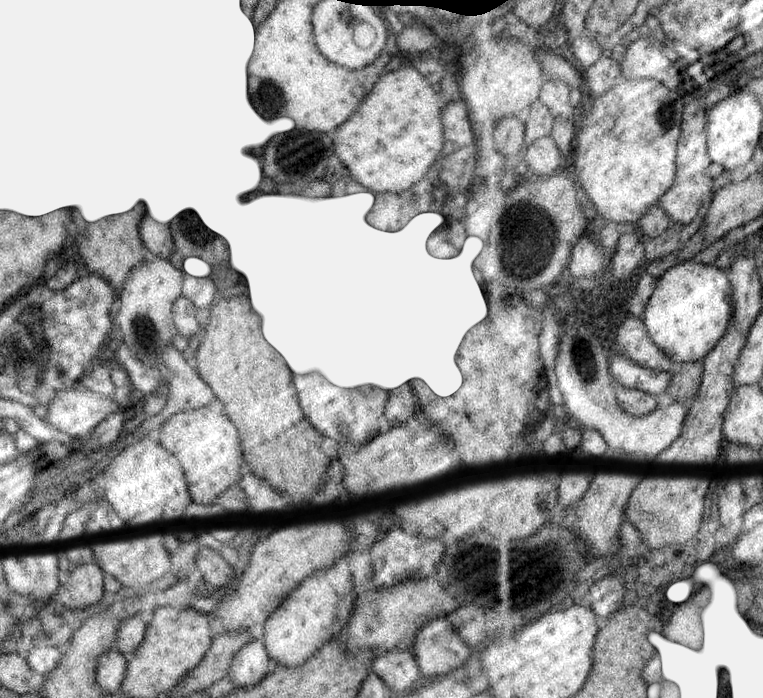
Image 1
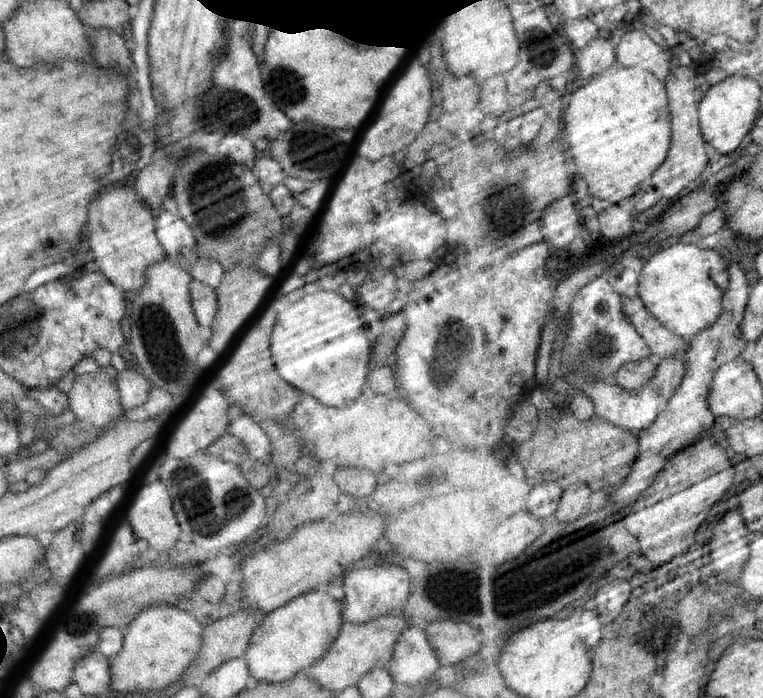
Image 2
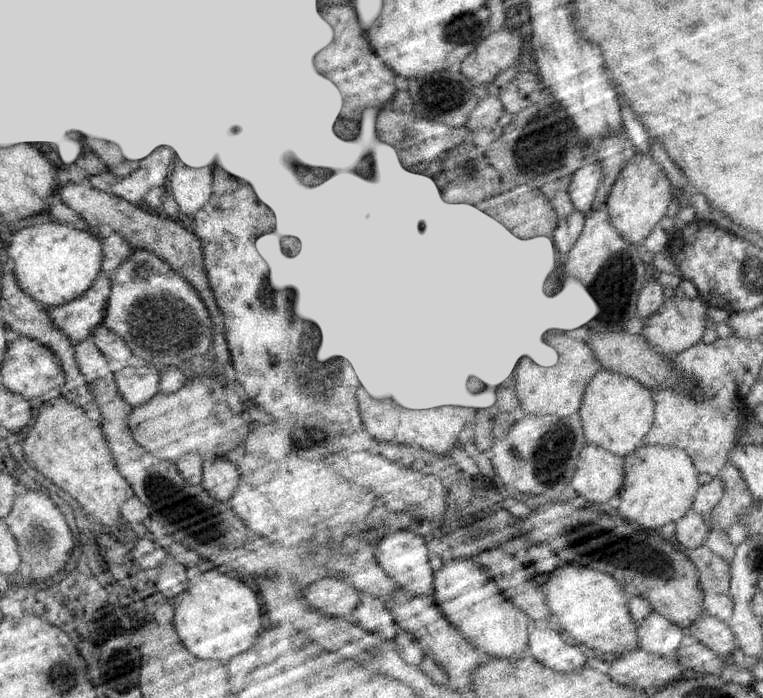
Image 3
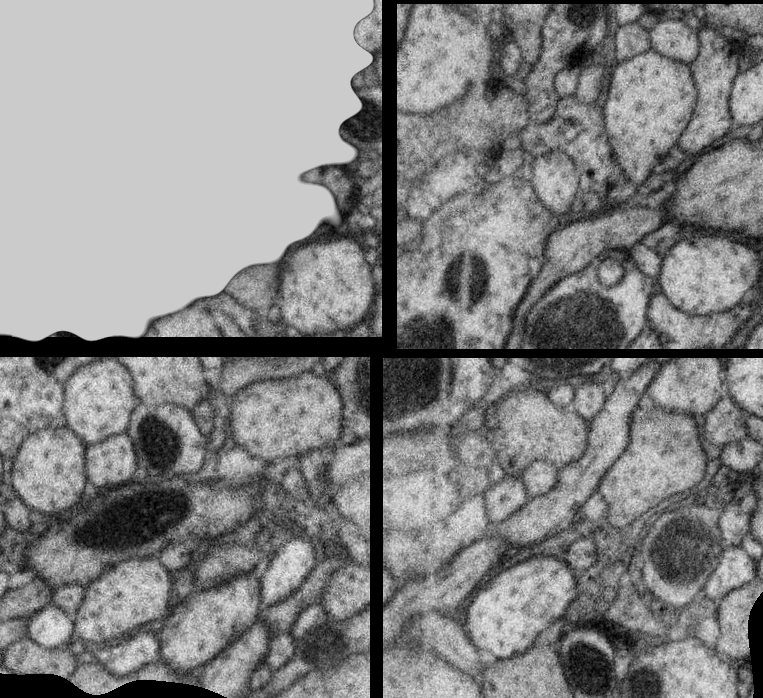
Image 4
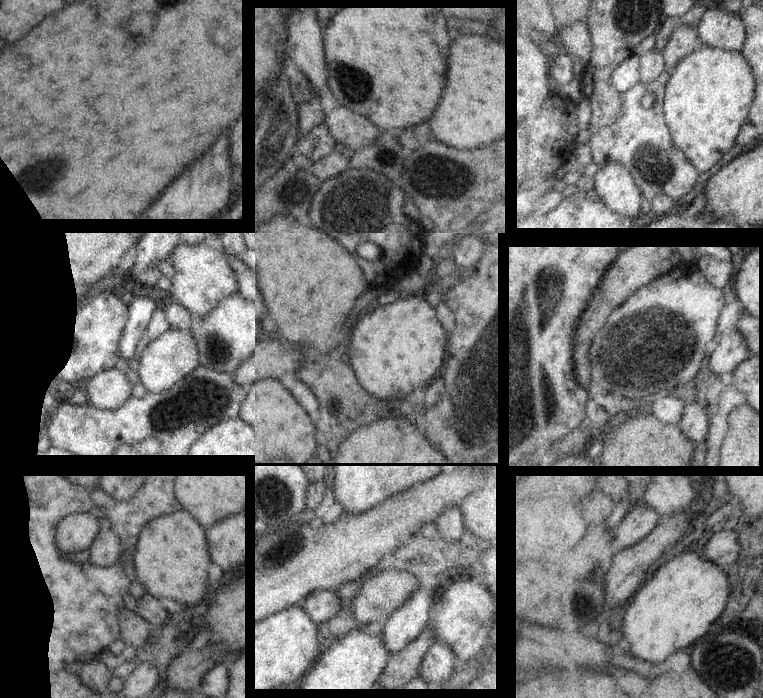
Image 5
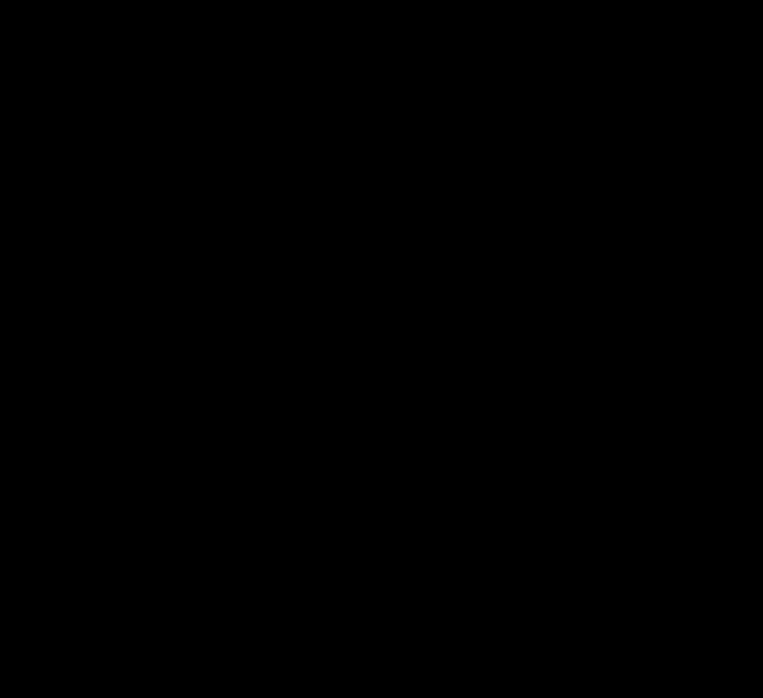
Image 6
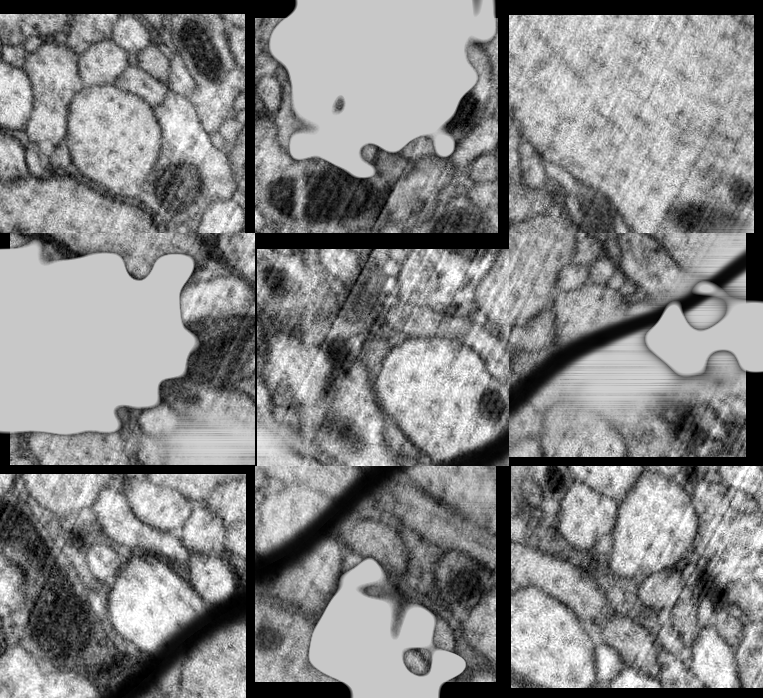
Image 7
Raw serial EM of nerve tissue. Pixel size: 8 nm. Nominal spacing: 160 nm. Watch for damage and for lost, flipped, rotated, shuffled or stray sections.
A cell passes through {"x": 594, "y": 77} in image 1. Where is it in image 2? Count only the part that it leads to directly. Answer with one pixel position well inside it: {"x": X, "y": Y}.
{"x": 601, "y": 55}

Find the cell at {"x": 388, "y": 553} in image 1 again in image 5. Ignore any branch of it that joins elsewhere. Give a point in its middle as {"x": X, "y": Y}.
{"x": 411, "y": 618}

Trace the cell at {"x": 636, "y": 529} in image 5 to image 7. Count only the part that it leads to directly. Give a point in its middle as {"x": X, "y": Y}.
{"x": 212, "y": 582}

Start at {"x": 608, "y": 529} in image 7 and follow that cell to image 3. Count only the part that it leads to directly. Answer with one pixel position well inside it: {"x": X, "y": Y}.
{"x": 599, "y": 475}

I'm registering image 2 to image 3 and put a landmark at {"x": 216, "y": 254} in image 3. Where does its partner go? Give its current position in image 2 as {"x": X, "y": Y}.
{"x": 538, "y": 288}

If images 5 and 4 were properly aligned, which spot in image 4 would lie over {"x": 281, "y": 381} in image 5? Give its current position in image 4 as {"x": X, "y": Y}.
{"x": 207, "y": 311}

